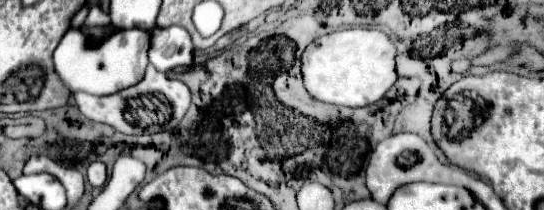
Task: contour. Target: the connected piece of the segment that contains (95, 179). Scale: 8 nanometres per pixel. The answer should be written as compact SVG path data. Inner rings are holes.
M101 161L89 165L89 169L87 169L87 181L89 181L93 187L105 185L105 181L107 181L107 173L105 173L105 165L103 165Z

